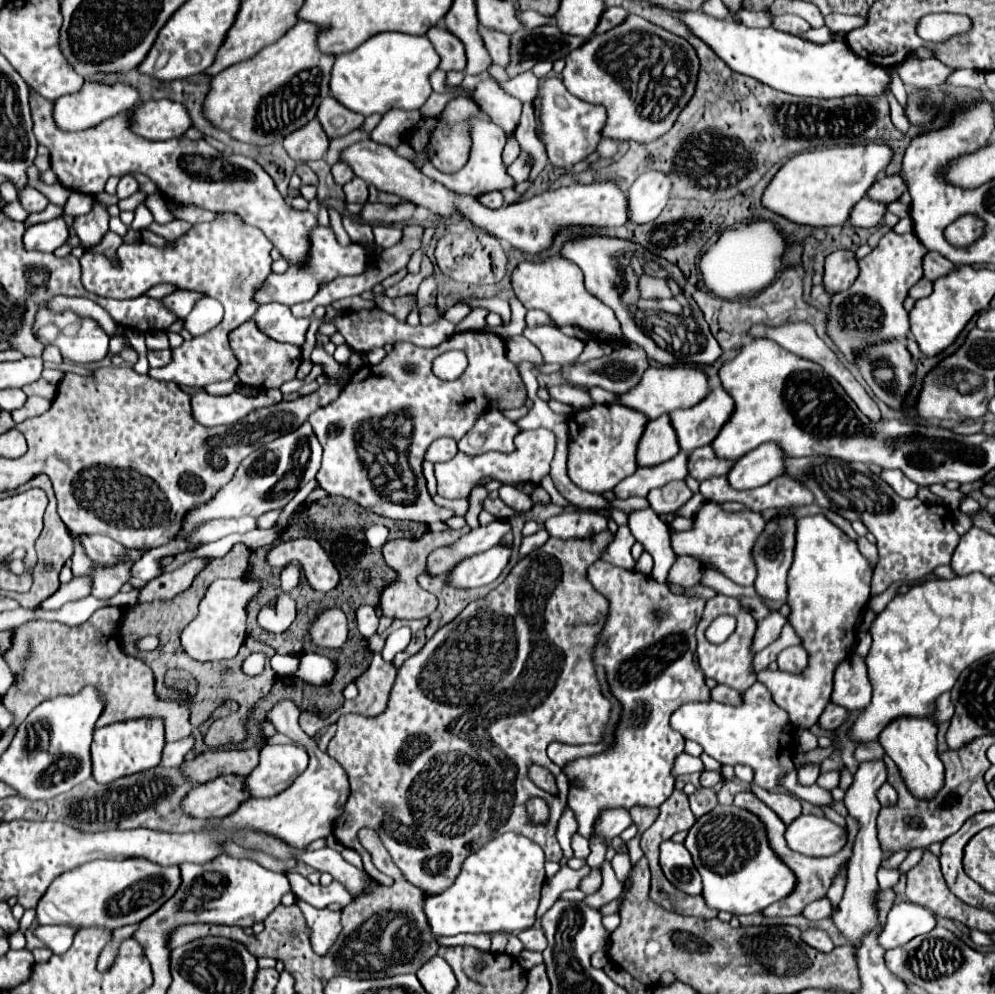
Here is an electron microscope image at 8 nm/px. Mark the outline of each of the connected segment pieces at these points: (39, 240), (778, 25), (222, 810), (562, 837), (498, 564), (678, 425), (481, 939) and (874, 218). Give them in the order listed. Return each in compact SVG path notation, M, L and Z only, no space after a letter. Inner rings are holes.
M57 217L45 223L35 223L27 227L23 243L31 251L53 253L57 247L65 245L67 239L69 239L69 227L63 217Z
M777 15L777 17L771 17L773 21L773 27L775 29L781 29L785 33L791 33L791 35L799 35L799 33L805 33L809 27L809 23L797 15Z
M221 775L209 783L193 787L183 801L185 813L199 819L223 819L237 811L241 803L249 801L245 785L247 775Z
M566 807L556 829L556 838L560 845L565 845L565 856L569 856L569 859L574 856L571 838L577 829L578 824L575 815L569 807Z
M495 545L489 551L465 557L451 573L449 585L471 589L479 585L493 583L501 571L507 567L511 559L511 547L509 545Z
M715 387L701 405L695 405L693 409L677 409L677 413L671 415L671 423L679 437L679 447L687 453L691 453L697 447L709 445L713 441L721 427L727 423L735 409L733 397L723 389Z
M456 935L452 937L439 937L437 942L442 946L457 946L457 945L471 945L477 951L485 953L489 951L491 945L491 935Z
M865 197L853 207L849 223L855 227L877 227L883 221L885 213L887 213L887 203Z

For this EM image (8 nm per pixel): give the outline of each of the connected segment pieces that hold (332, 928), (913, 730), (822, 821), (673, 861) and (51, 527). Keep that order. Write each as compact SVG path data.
M301 899L295 901L297 907L303 911L305 923L309 927L309 939L311 947L317 955L327 955L331 945L337 941L341 933L341 911L331 909L315 909L309 903L303 903Z
M901 717L901 721L893 721L893 725L889 725L885 733L881 733L881 745L885 753L899 767L905 787L909 789L909 793L913 793L913 797L923 801L935 799L937 793L943 789L943 779L945 779L943 763L937 755L935 735L937 735L937 727L933 721L921 721L921 719L909 719L909 717L907 719Z
M801 815L787 827L785 839L793 851L809 857L829 857L845 847L847 833L825 817Z
M665 841L661 843L661 867L665 877L679 889L689 895L699 895L703 891L701 875L695 869L689 851L683 843Z
M37 475L25 483L25 489L33 489L33 487L43 489L49 497L49 505L45 511L45 527L43 527L41 537L35 543L37 563L35 563L33 581L37 581L37 585L41 585L41 581L45 581L45 597L51 597L61 585L59 573L61 573L65 561L73 555L73 539L69 537L67 527L63 525L63 521L57 515L55 493L53 493L49 477Z

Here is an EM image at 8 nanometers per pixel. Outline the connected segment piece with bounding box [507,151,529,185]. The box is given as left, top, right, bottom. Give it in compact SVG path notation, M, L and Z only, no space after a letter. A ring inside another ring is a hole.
M525 151L519 155L519 159L507 169L507 173L509 173L509 177L515 181L515 185L517 183L521 183L521 181L525 181L527 177L529 177L529 167L525 165L525 157L529 157Z

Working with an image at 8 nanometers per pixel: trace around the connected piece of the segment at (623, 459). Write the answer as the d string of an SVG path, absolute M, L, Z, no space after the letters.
M593 405L575 413L569 419L569 479L585 491L613 491L619 481L633 475L637 469L637 443L645 431L647 421L649 419L643 413L625 405Z

